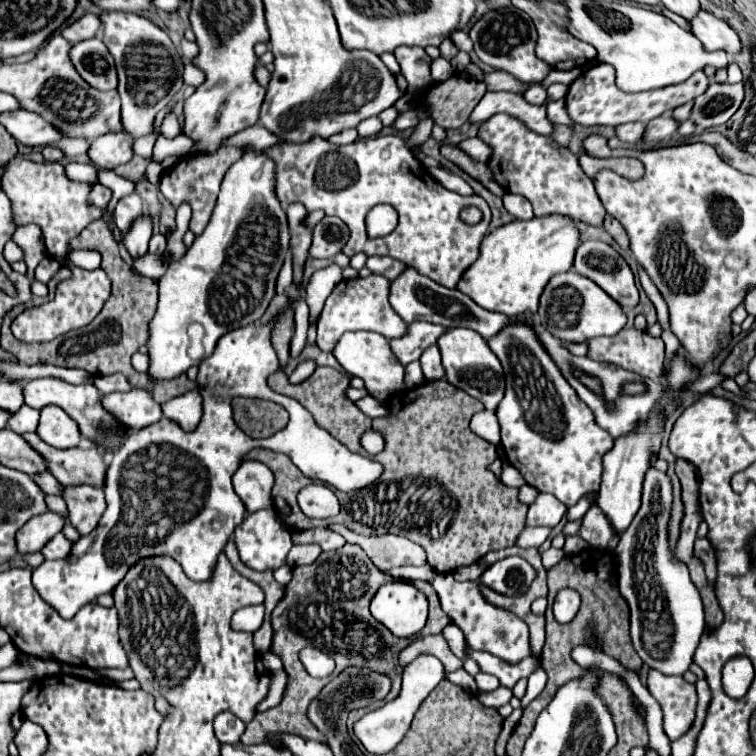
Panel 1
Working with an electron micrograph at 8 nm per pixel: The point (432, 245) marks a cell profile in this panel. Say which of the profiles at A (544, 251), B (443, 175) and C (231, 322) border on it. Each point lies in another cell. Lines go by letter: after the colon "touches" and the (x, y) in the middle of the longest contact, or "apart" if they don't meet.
A: touches (473, 262)
B: touches (446, 187)
C: touches (274, 178)

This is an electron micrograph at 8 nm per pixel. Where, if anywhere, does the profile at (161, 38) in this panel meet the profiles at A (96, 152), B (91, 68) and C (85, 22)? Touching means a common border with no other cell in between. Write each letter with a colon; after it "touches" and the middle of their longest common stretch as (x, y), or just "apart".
A: touches (129, 132)
B: touches (113, 60)
C: touches (102, 25)

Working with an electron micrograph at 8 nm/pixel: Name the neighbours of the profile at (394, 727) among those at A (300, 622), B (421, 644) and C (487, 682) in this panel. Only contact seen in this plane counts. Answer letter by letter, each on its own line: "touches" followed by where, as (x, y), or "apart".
A: touches (400, 688)
B: touches (437, 659)
C: touches (476, 684)

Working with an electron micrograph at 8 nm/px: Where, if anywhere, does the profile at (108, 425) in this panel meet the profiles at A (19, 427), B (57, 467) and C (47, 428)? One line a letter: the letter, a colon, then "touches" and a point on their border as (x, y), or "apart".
A: touches (32, 407)
B: touches (98, 448)
C: touches (67, 415)

